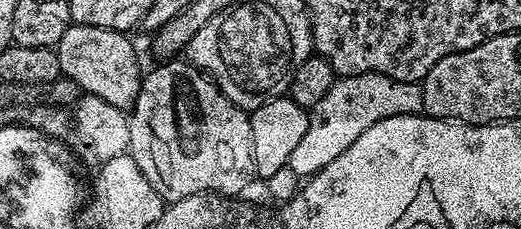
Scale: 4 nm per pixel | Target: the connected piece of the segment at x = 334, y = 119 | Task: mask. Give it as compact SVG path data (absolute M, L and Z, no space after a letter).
M348 75L339 78L324 93L324 97L315 107L309 108L310 120L308 129L304 132L304 138L297 143L296 149L292 149L288 167L292 172L309 177L322 172L329 167L333 159L338 159L340 153L344 153L364 133L364 129L372 129L376 121L384 121L384 117L400 117L401 115L417 115L422 111L422 88L418 83L408 81L396 81L387 75Z

